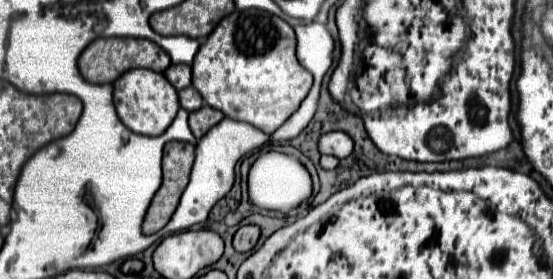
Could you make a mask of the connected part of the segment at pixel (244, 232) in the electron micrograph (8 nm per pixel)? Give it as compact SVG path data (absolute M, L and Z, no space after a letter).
M242 225L234 235L234 249L240 253L252 251L254 245L258 243L258 237L260 237L258 225Z

